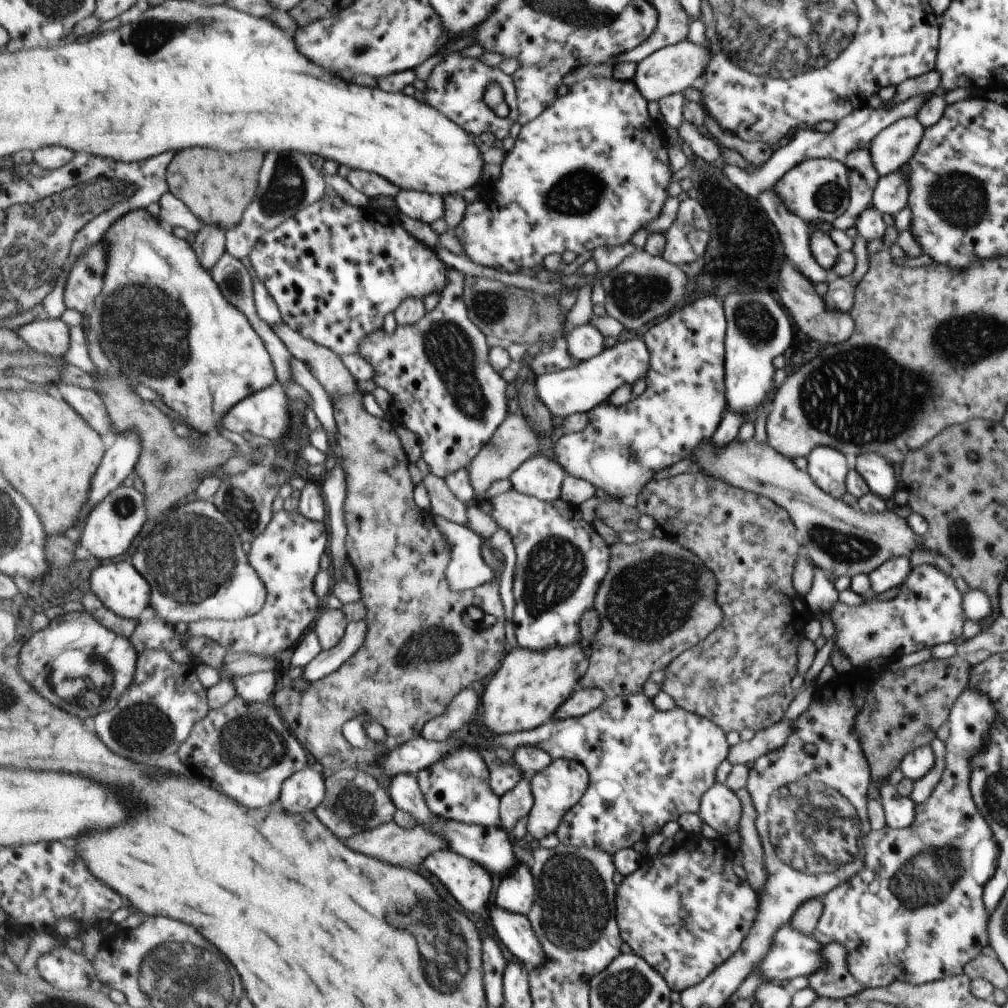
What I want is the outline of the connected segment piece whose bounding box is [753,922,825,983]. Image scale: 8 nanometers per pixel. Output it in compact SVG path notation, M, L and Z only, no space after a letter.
M788 922L773 935L769 952L756 964L754 972L763 974L763 981L783 982L795 976L807 976L825 963L820 962L820 944L793 930Z

